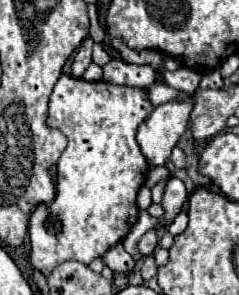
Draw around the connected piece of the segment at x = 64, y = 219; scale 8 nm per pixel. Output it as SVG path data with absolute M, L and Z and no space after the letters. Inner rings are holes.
M65 73L55 83L53 93L49 97L47 125L67 135L69 143L57 161L55 199L49 205L37 205L29 221L29 235L31 235L29 261L45 277L49 277L51 271L63 261L77 259L89 265L95 257L103 257L103 253L111 245L121 243L121 239L135 225L139 215L137 201L135 201L137 191L141 189L149 173L149 163L143 157L141 149L137 149L135 131L151 111L153 111L153 105L149 103L145 91L137 87L119 87L105 81L89 82L85 79L75 79Z

